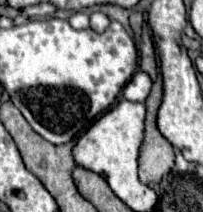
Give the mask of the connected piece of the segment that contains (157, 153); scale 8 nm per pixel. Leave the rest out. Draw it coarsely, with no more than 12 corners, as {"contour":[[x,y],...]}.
{"contour":[[154,79],[138,157],[140,181],[156,187],[174,167],[174,149],[156,127],[162,79]]}

